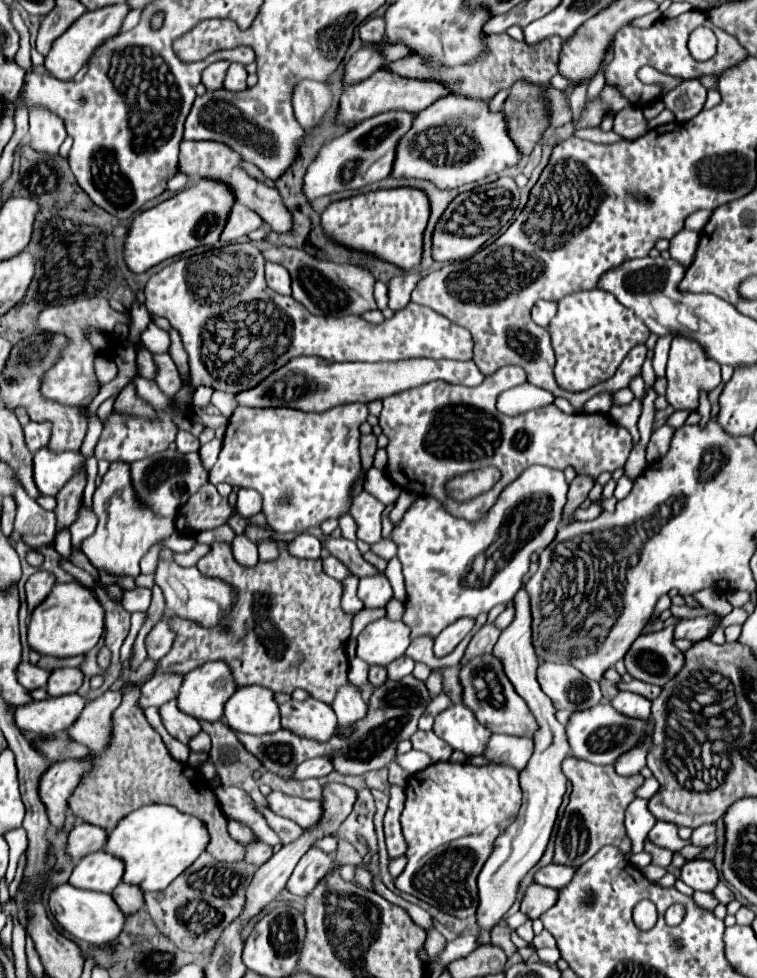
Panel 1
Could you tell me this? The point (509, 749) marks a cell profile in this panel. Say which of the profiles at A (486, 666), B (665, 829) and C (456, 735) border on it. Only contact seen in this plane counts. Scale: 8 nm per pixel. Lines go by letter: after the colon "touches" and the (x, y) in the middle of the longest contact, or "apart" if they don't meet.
A: touches (512, 736)
B: apart
C: touches (486, 744)

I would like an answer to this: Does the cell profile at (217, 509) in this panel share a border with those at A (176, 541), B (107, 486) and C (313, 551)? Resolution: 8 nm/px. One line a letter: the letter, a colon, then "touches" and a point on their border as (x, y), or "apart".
A: touches (185, 534)
B: touches (174, 523)
C: apart

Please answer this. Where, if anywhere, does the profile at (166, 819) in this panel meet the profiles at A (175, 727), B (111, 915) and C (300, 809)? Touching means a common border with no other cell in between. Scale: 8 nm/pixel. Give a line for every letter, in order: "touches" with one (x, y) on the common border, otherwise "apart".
A: apart
B: apart
C: apart

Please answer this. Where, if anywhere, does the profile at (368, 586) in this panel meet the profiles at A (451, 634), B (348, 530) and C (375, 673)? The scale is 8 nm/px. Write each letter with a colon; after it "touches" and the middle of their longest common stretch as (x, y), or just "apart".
A: apart
B: apart
C: apart

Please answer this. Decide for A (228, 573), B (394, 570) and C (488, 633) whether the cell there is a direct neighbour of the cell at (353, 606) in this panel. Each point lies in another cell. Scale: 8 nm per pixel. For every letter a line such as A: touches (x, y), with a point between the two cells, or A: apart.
A: touches (340, 600)
B: apart
C: apart

